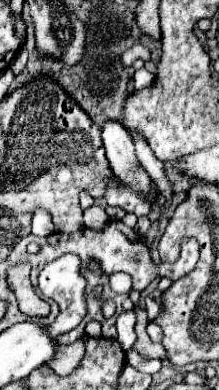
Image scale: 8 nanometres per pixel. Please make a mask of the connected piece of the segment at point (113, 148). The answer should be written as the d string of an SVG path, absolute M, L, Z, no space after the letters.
M107 120L101 128L103 146L107 150L107 160L111 170L117 172L127 184L135 186L139 192L149 192L149 176L141 170L139 160L133 150L131 132L119 120Z

